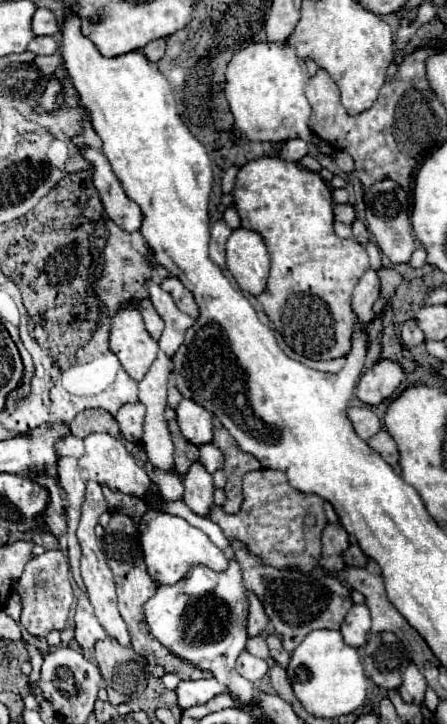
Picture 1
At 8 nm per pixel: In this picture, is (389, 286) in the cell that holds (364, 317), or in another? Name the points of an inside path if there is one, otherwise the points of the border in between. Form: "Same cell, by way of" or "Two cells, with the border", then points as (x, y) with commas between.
Two cells, with the border (376, 315), (375, 311), (373, 310), (373, 306), (374, 303), (379, 299), (381, 289), (381, 283), (378, 279), (377, 272)

